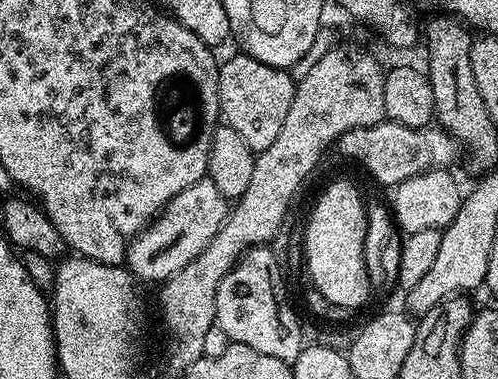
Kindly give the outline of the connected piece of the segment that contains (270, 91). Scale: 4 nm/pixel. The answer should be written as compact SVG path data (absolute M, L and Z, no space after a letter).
M237 52L234 58L220 63L219 104L224 125L235 128L239 136L254 150L260 152L271 148L283 123L287 120L287 111L291 108L291 100L297 91L297 82L288 69L271 64L263 64L249 54Z

